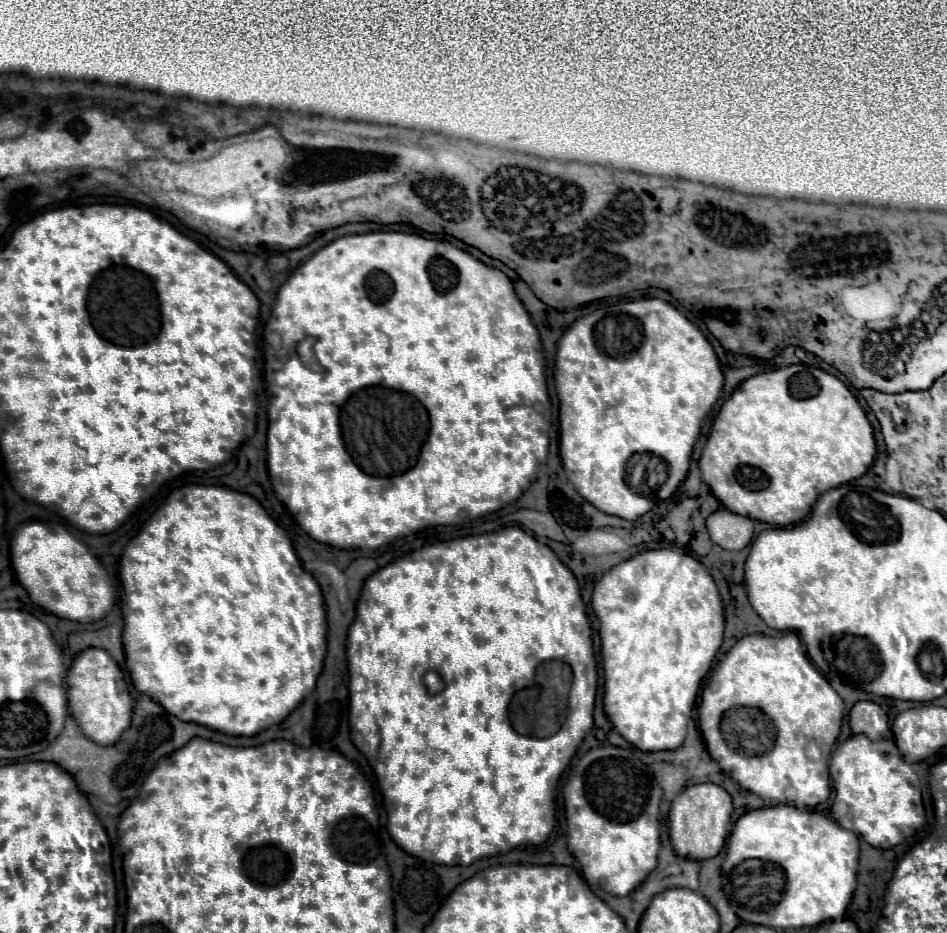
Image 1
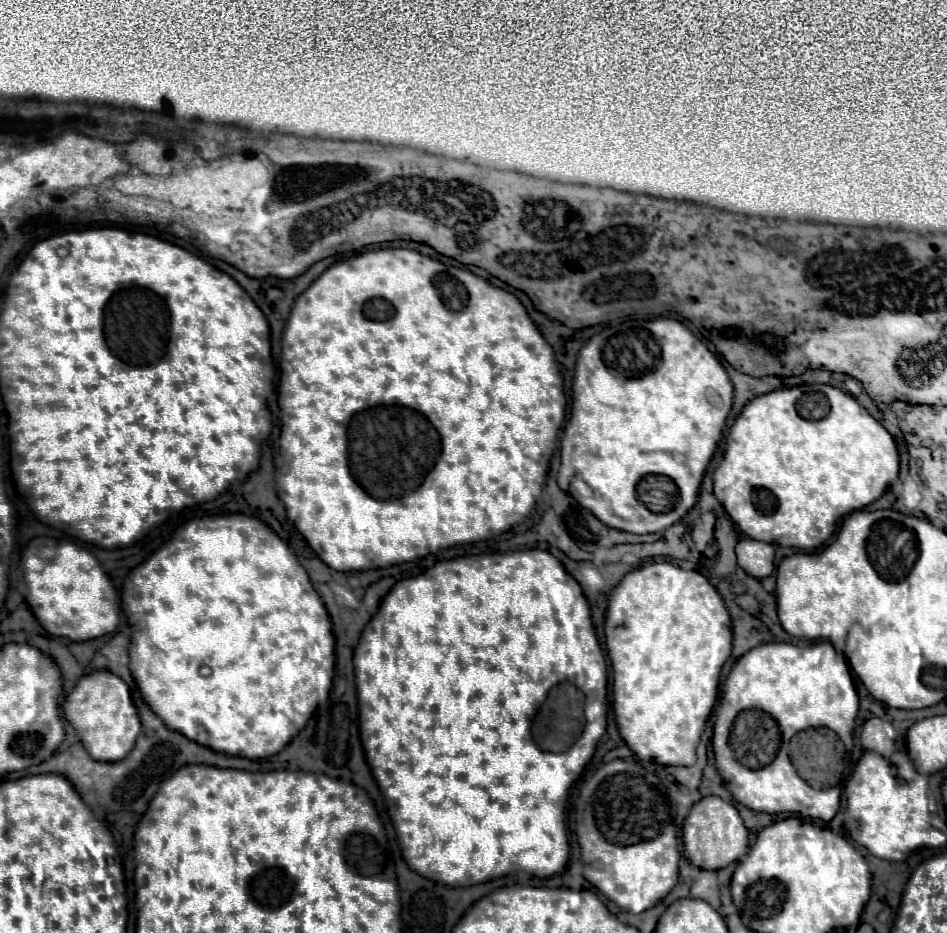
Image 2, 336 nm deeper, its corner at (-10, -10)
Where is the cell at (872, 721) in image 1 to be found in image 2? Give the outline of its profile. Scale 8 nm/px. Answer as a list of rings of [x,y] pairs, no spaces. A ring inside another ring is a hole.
[[[870,718],[864,722],[860,732],[860,742],[866,750],[874,750],[884,758],[890,758],[896,748],[896,730],[888,720]]]

